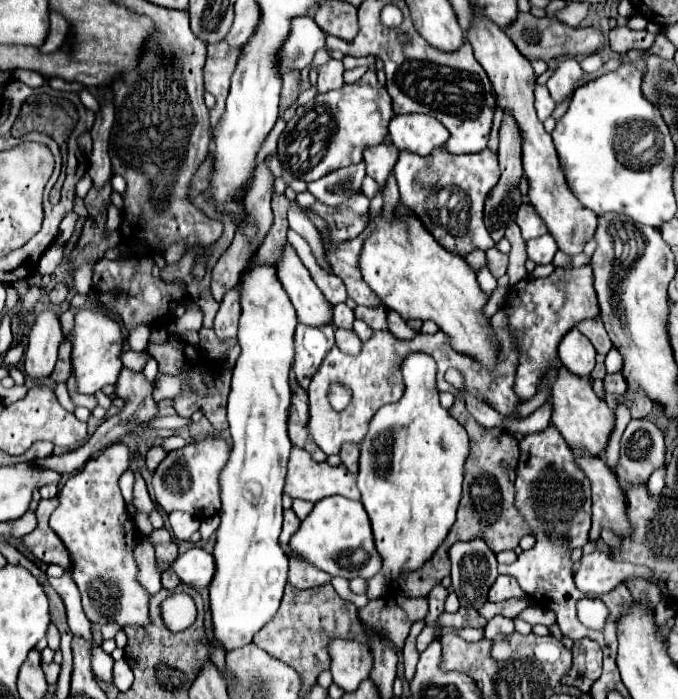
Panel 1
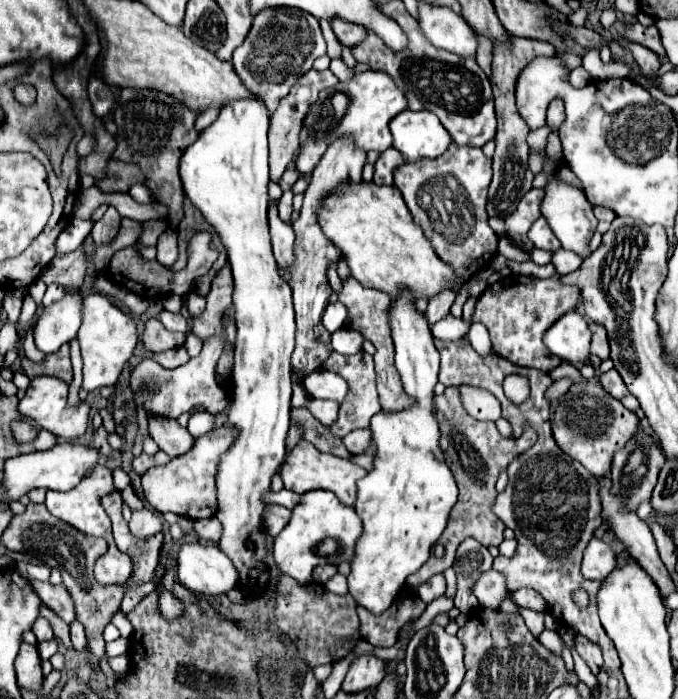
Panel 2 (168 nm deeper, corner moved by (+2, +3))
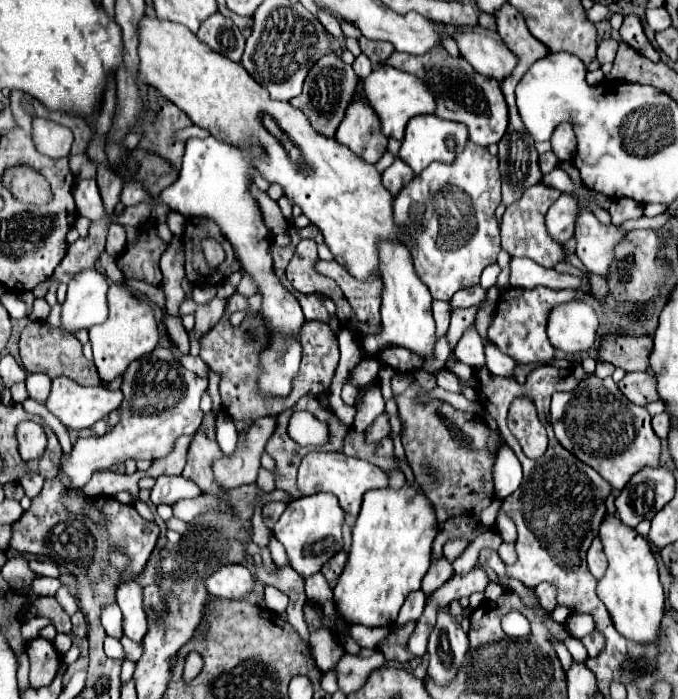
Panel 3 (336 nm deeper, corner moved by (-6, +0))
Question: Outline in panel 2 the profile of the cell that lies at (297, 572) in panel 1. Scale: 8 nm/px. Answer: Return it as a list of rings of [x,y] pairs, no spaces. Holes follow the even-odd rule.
[[[321,564],[321,566],[315,566],[313,580],[315,582],[327,582],[335,574],[337,574],[337,566],[335,564]]]

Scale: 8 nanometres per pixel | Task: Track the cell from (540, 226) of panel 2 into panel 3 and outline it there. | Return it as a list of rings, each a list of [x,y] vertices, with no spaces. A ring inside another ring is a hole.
[[[563,193],[547,211],[545,217],[545,225],[551,239],[555,239],[561,245],[567,243],[573,237],[575,219],[577,219],[577,201],[573,199],[573,195]]]

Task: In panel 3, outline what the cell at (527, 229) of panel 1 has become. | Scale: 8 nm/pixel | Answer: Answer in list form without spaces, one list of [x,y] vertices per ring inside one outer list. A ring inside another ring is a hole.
[[[537,183],[531,189],[525,189],[523,197],[507,207],[503,221],[501,221],[501,247],[511,257],[529,257],[543,267],[553,267],[555,263],[563,261],[563,247],[557,245],[547,235],[547,229],[545,229],[545,213],[557,201],[559,195],[561,193],[557,189],[551,189],[543,183]]]

